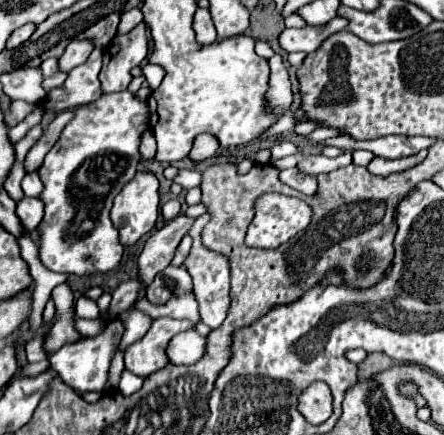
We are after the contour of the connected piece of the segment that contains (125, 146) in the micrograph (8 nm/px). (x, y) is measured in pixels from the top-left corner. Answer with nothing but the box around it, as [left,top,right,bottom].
[38,92,148,276]

